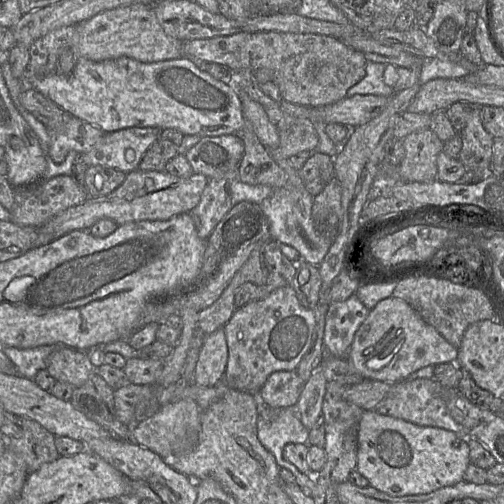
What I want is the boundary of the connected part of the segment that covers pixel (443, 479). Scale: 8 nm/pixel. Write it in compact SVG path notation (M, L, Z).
M366 410L361 416L355 470L369 481L370 486L390 496L428 494L443 487L453 486L463 480L470 463L469 445L462 435L442 428L419 426L402 419L381 415L375 410Z

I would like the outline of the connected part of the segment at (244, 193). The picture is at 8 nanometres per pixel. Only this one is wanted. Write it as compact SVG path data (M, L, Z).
M288 159L277 160L277 163L288 176L285 186L276 188L268 185L250 185L236 180L230 190L232 206L242 201L259 205L268 220L271 239L295 248L303 261L317 266L322 263L333 242L319 235L314 227L313 196L304 187L299 171L291 166Z

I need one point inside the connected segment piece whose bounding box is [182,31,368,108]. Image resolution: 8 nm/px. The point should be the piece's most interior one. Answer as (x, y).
(310, 70)

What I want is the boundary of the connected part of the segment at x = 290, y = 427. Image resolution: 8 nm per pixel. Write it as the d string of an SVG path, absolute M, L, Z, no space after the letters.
M294 408L279 409L273 413L271 419L261 419L259 410L259 420L257 423L257 436L262 445L274 456L276 463L280 468L289 470L296 479L296 485L299 486L306 495L311 496L315 487L315 474L313 477L302 473L295 465L284 458L284 448L288 444L307 444L309 430L303 425Z

